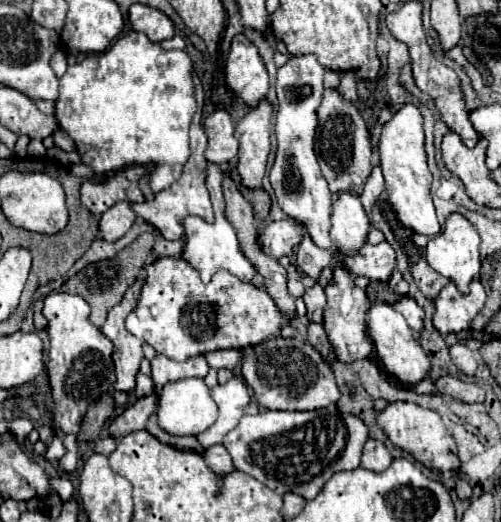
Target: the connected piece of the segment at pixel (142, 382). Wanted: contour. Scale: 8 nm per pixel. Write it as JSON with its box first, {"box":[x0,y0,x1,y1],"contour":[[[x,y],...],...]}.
{"box":[135,373,153,397],"contour":[[[139,373],[139,375],[137,375],[137,387],[135,387],[135,393],[137,393],[137,397],[149,395],[151,391],[153,391],[153,381],[151,381],[151,377],[147,377],[147,375]]]}

